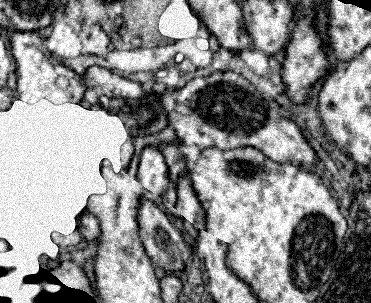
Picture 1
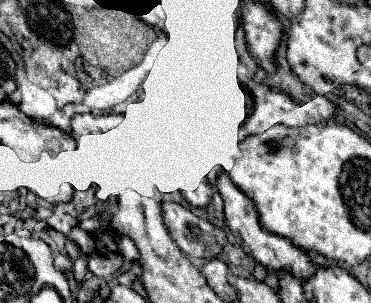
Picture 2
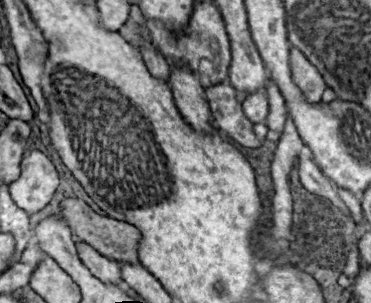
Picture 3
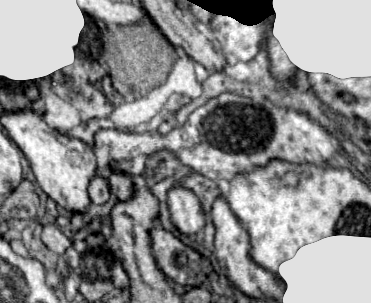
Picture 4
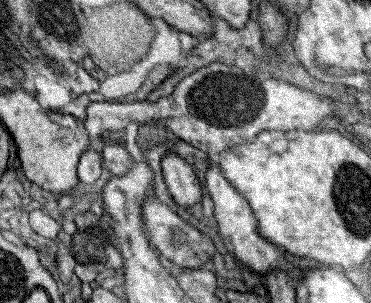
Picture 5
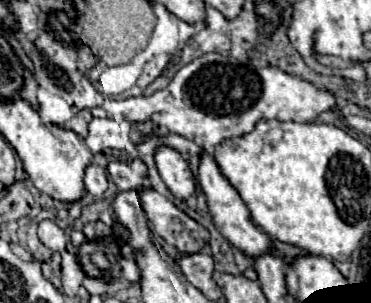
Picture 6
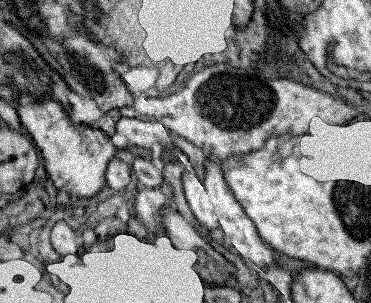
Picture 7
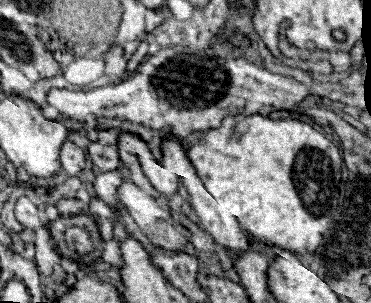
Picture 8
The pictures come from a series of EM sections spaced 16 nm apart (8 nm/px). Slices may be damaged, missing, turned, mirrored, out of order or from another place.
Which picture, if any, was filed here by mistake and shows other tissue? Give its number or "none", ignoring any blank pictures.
3

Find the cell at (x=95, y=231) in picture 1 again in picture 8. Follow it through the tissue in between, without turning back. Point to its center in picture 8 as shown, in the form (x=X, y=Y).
(x=112, y=255)

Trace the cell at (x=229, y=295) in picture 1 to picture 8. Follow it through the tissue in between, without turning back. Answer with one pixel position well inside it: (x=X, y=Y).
(x=218, y=219)

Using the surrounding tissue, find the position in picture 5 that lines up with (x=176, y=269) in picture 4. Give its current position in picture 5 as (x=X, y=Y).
(x=173, y=249)

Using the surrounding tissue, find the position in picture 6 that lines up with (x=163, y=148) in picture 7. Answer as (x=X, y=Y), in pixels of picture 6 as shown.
(x=132, y=127)

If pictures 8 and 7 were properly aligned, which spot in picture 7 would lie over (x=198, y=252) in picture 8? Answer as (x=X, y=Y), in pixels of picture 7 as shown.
(x=242, y=285)

